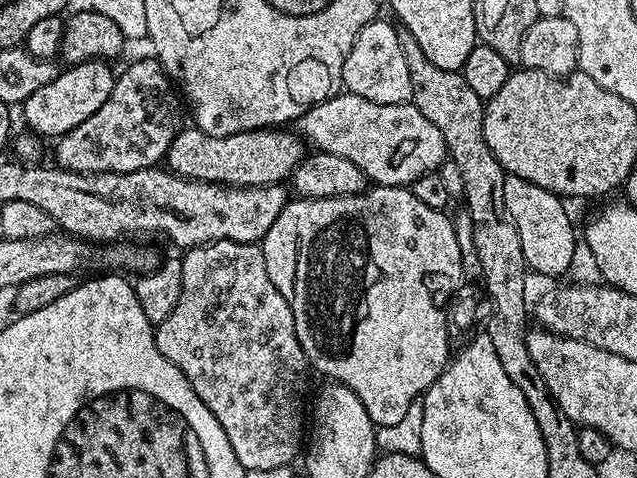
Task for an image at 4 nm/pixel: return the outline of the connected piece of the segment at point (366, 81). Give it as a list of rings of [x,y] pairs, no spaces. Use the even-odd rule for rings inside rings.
[[[377,17],[360,30],[358,37],[354,37],[350,53],[346,53],[346,61],[342,65],[342,87],[347,94],[366,97],[366,101],[374,101],[378,105],[412,102],[406,53],[402,53],[402,41],[398,41],[397,24],[392,23],[387,23],[384,17]]]

